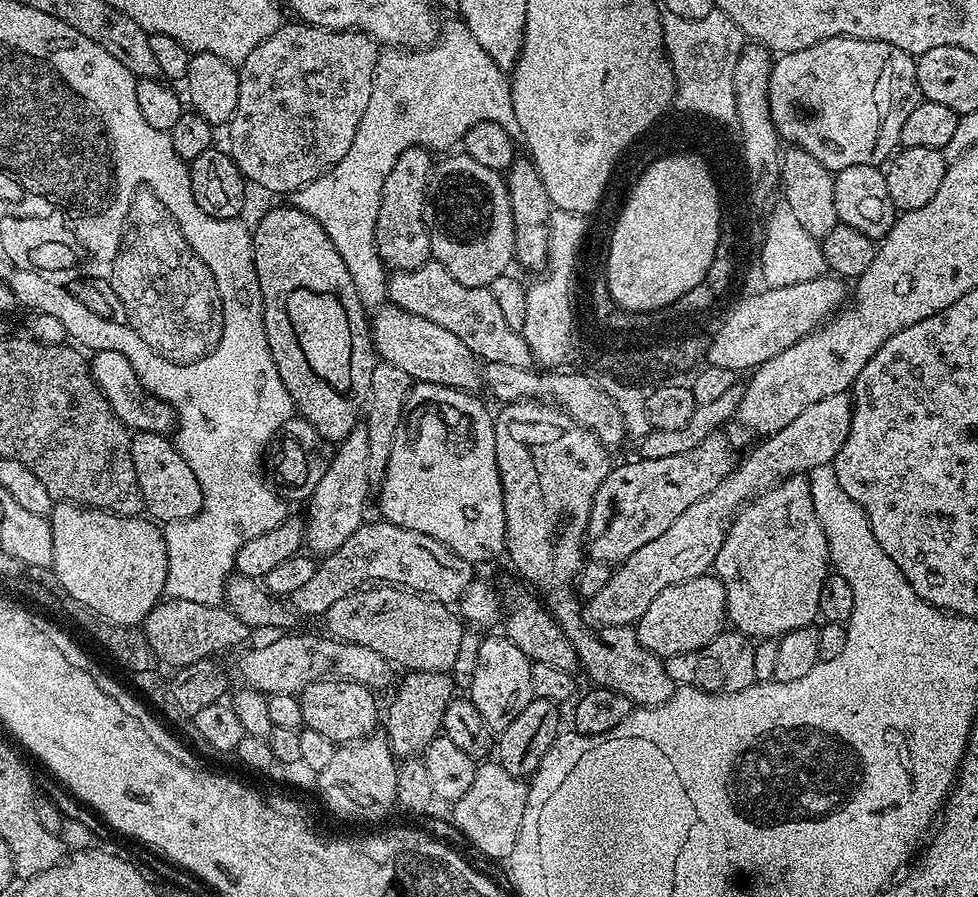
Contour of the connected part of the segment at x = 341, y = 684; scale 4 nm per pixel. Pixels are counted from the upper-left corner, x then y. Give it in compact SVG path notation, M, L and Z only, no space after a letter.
M319 680L318 682L314 682L313 684L308 684L305 688L298 693L298 699L302 708L302 718L304 719L303 727L309 728L310 730L318 730L318 734L323 734L326 738L330 738L333 744L339 746L344 744L350 744L353 741L360 741L364 739L364 737L368 737L373 735L375 726L378 724L378 716L376 720L376 700L372 697L373 689L366 684L359 684L358 682L354 682L353 680Z

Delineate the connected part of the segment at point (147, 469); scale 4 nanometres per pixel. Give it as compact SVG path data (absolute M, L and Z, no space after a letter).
M136 432L132 437L130 454L134 458L134 474L138 474L138 490L142 490L144 512L161 525L175 520L194 518L204 507L202 486L194 478L194 470L186 466L186 458L175 443L162 432Z

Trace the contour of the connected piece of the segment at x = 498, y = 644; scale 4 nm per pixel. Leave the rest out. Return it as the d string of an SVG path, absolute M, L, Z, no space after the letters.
M497 634L483 637L481 649L478 650L478 664L474 669L470 699L493 730L510 726L510 722L514 722L514 718L518 718L518 714L522 714L522 710L526 710L526 706L533 700L530 682L532 666L532 661L507 636Z

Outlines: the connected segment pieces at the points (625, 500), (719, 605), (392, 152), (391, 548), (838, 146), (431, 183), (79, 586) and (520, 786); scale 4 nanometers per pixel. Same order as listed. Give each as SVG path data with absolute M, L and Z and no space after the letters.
M723 431L710 434L702 438L694 450L674 454L674 458L633 458L629 464L617 463L594 496L586 537L587 555L615 565L634 554L634 550L646 546L646 542L658 538L658 534L663 534L674 518L694 506L698 498L706 498L734 467L732 444L724 435Z
M705 574L674 586L666 586L666 590L662 590L658 598L650 602L646 614L642 614L634 627L641 648L650 650L655 656L667 658L706 646L706 642L725 631L727 620L726 590L715 574Z
M452 18L452 21L445 23L440 30L440 39L437 43L430 45L428 48L418 48L415 50L401 50L398 48L388 48L381 51L376 58L376 73L374 74L374 82L370 90L370 103L366 105L366 114L362 114L362 122L358 122L358 134L354 134L354 142L350 142L350 150L346 150L346 158L342 158L342 162L338 162L319 176L314 182L310 182L306 186L302 186L298 191L291 193L291 207L302 210L306 214L310 214L310 218L314 218L318 222L318 226L322 226L322 230L326 230L326 234L330 234L330 242L334 242L334 250L338 250L338 254L342 254L342 262L346 262L346 270L350 270L350 278L354 282L354 290L358 290L358 298L362 302L362 306L366 310L375 310L384 307L388 300L388 277L389 269L384 267L384 259L378 254L376 249L376 223L378 222L378 206L382 202L382 185L386 183L386 174L390 174L394 162L398 162L398 154L402 154L407 148L427 148L429 150L437 150L436 148L448 148L444 150L452 150L452 148L463 141L466 130L470 130L470 126L476 126L478 122L498 122L498 126L502 126L507 132L519 133L518 118L514 114L514 102L512 101L512 81L509 73L505 69L499 68L494 62L494 58L490 58L490 54L486 54L486 50L482 50L482 46L478 46L478 42L474 39L474 34L470 34L470 30L464 25L463 19Z
M385 520L365 522L330 555L318 563L313 577L291 595L293 609L308 616L325 615L340 598L365 584L385 584L418 592L449 606L459 603L476 573L468 560L455 554L437 539L414 530L406 530Z
M835 36L806 50L785 52L772 66L769 101L777 134L781 141L818 158L833 174L846 166L883 165L900 148L902 125L921 99L915 59L898 46L877 40Z
M448 154L445 160L437 159L432 170L432 179L428 181L428 191L430 193L430 202L424 206L424 221L428 227L428 237L430 238L430 250L432 251L432 259L439 262L443 268L450 270L450 274L458 282L462 282L462 286L470 286L471 288L486 288L494 282L499 276L505 275L510 268L513 267L516 251L514 250L514 214L510 210L510 194L505 177L499 172L490 170L490 166L482 166L482 162L474 162L474 158L463 154Z
M60 502L52 509L52 537L54 538L54 558L51 569L59 587L68 591L67 595L84 608L102 614L115 624L129 626L143 625L146 614L164 596L168 559L166 542L159 523L140 516L116 516L102 508L85 508L82 504Z
M484 762L477 767L470 790L451 805L452 820L457 830L482 855L504 862L514 850L514 842L518 842L518 830L522 826L522 814L526 814L527 801L528 784L521 777L506 774L498 763Z

